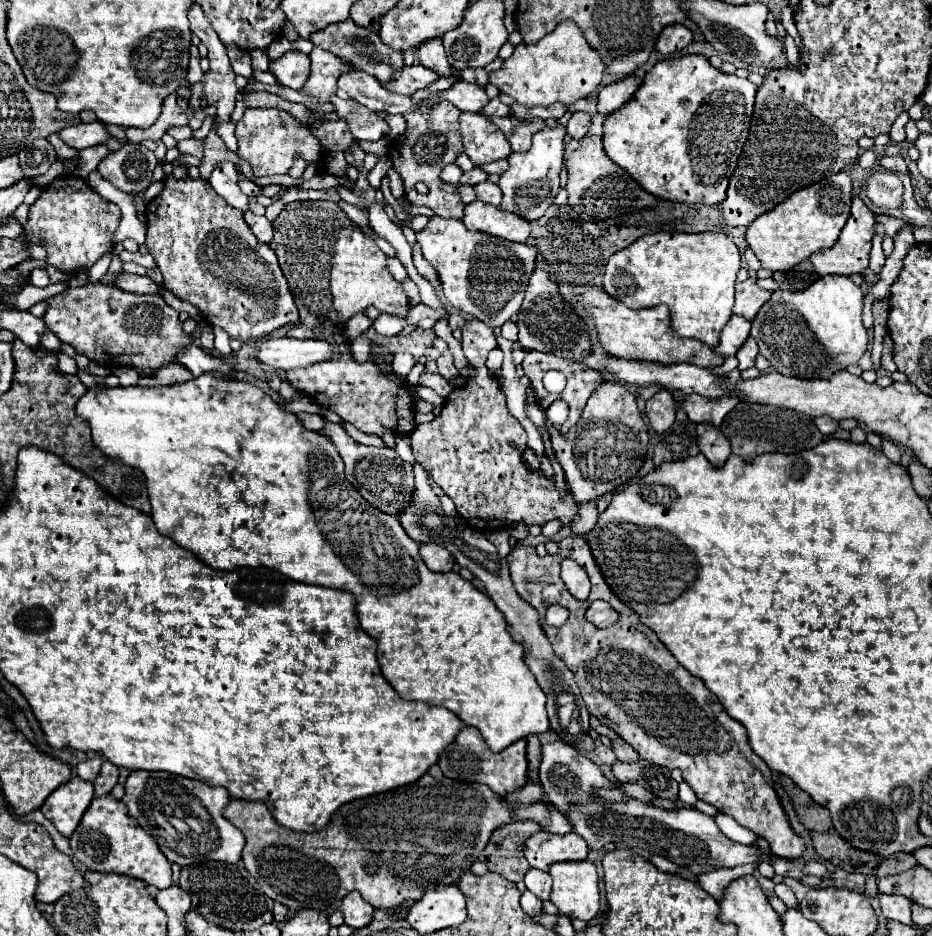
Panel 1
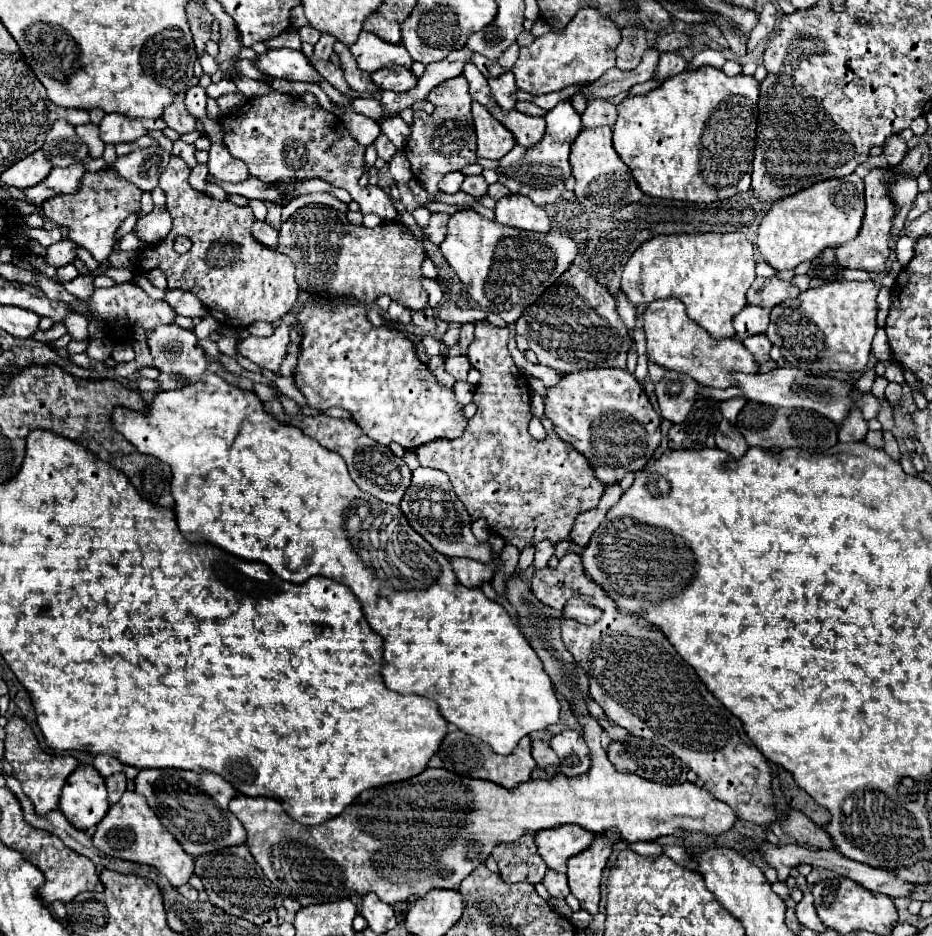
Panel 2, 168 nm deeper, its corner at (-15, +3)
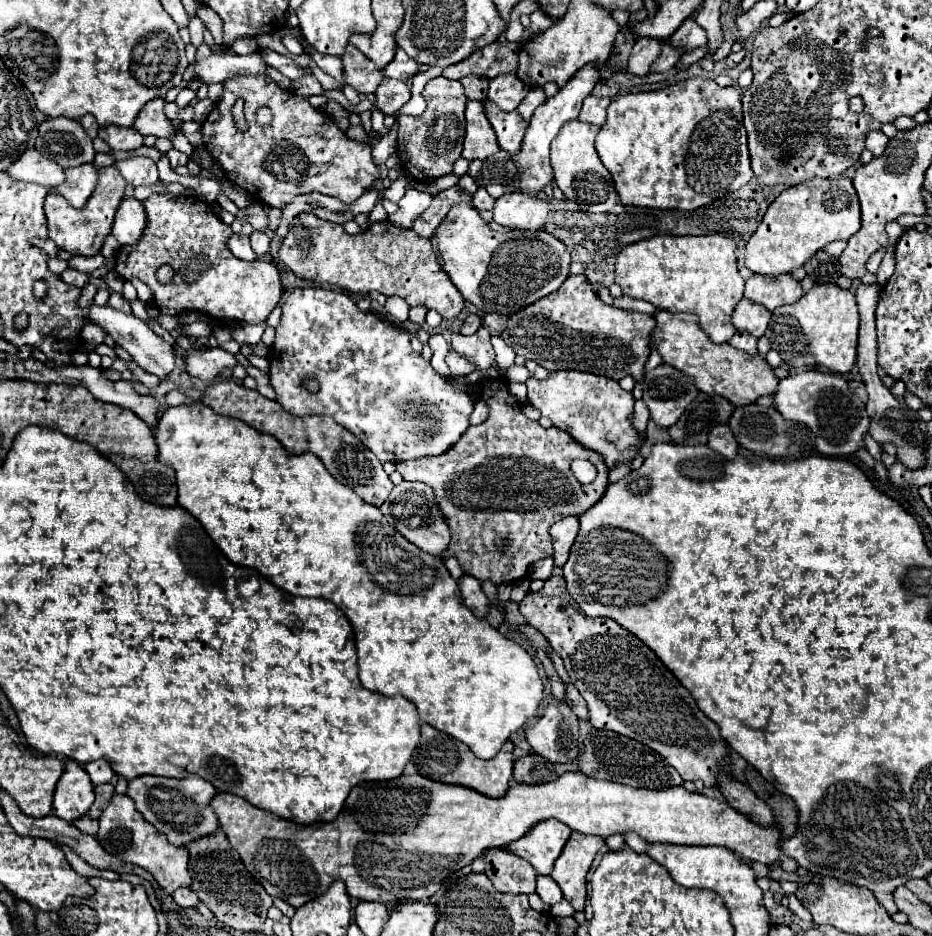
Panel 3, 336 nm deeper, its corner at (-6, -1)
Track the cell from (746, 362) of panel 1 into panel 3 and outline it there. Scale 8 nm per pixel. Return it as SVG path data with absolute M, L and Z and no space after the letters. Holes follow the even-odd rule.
M736 331L736 335L730 339L730 345L732 345L732 347L736 347L736 349L740 349L740 351L752 355L752 357L758 353L758 351L756 351L756 343L758 343L758 339L752 337L752 335L746 333L746 331Z

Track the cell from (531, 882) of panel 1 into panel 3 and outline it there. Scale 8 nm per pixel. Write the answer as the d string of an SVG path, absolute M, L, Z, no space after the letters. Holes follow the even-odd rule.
M538 875L538 887L536 893L542 897L544 903L554 905L558 901L562 901L562 891L558 887L558 883L550 877L550 875Z

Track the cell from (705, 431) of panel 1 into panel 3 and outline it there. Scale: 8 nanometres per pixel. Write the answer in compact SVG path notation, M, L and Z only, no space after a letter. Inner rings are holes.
M716 425L708 435L708 447L716 453L724 455L726 459L734 459L738 453L738 443L734 441L734 435L730 433L728 425Z

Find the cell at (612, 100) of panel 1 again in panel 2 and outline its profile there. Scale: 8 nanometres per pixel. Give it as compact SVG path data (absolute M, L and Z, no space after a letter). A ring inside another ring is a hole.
M661 53L661 61L657 65L657 79L669 79L677 73L683 73L687 67L687 61L681 53Z

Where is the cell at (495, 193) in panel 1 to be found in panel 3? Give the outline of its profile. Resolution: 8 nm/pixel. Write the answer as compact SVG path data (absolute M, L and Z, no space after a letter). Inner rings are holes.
M480 187L476 193L474 193L474 207L476 209L492 209L494 207L494 197L484 189L484 187Z

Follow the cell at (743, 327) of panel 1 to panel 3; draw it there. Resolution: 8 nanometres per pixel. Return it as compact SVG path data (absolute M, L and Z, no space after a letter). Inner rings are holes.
M742 299L736 305L734 313L732 313L732 325L738 331L752 333L754 337L762 337L764 335L764 331L768 327L768 321L770 321L770 311L762 309L762 305L750 303L746 299Z

